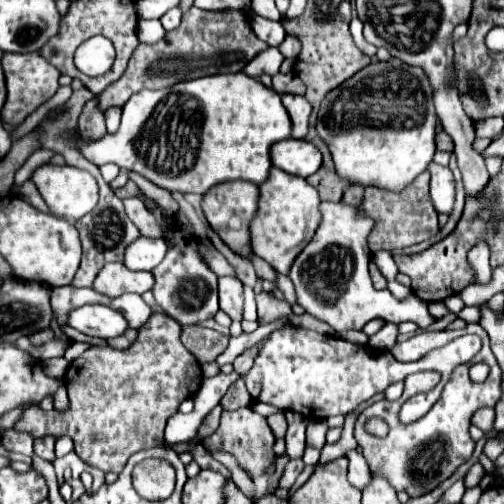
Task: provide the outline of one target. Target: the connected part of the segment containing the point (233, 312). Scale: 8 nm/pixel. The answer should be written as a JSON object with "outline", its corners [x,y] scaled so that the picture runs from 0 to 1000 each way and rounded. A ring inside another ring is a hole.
{"outline":[[[464,548],[433,552],[437,615],[444,615],[460,635],[480,631],[480,560]]]}

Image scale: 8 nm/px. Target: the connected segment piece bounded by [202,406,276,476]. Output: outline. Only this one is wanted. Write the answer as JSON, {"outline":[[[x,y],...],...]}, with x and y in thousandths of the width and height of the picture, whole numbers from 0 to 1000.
{"outline":[[[496,806],[492,810],[472,810],[464,817],[440,817],[440,833],[437,833],[437,845],[433,853],[405,869],[401,881],[405,889],[421,893],[421,889],[433,889],[433,893],[448,893],[456,897],[460,905],[468,905],[468,913],[476,917],[476,925],[496,940],[496,944],[512,944],[524,929],[532,929],[540,921],[540,909],[544,909],[544,897],[540,897],[540,881],[544,881],[544,861],[528,837],[524,825],[516,825],[512,817],[504,817]]]}

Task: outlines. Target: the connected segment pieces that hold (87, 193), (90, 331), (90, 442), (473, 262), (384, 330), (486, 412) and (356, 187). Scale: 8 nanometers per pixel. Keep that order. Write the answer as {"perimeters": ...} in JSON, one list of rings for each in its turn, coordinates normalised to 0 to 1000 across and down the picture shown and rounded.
{"perimeters":[[[[87,325],[79,333],[67,337],[63,349],[75,381],[83,385],[83,393],[91,397],[95,413],[103,425],[131,433],[131,437],[155,437],[167,425],[183,421],[194,405],[194,365],[187,357],[187,349],[171,337],[155,337],[143,329],[103,329],[103,325]]],[[[171,603],[139,615],[131,643],[171,667],[194,671],[234,671],[254,655],[246,627],[202,603]]],[[[310,619],[302,623],[302,635],[278,651],[274,675],[250,690],[230,694],[218,687],[179,687],[163,706],[155,706],[147,718],[139,718],[131,738],[131,770],[139,790],[139,813],[131,817],[83,817],[67,806],[56,810],[40,825],[40,833],[28,841],[32,857],[60,861],[63,869],[83,869],[91,861],[119,869],[135,865],[147,873],[147,897],[179,925],[198,929],[206,937],[238,937],[254,909],[274,893],[294,893],[325,881],[325,849],[329,833],[353,813],[353,806],[385,786],[401,758],[401,734],[393,714],[365,690],[361,675],[361,647],[337,631],[333,623]]],[[[948,476],[948,484],[929,500],[929,520],[940,540],[944,563],[968,563],[976,556],[976,528],[972,528],[972,488],[964,476]]],[[[766,639],[742,667],[734,667],[730,683],[746,694],[774,694],[786,679],[786,667],[790,667],[790,647],[778,639]]],[[[952,810],[937,825],[937,841],[948,845],[960,861],[972,861],[976,857],[976,833],[980,833],[980,810]]],[[[694,365],[690,377],[683,381],[683,393],[679,393],[687,405],[698,405],[698,409],[714,409],[718,397],[722,397],[722,369],[714,365]]]]}

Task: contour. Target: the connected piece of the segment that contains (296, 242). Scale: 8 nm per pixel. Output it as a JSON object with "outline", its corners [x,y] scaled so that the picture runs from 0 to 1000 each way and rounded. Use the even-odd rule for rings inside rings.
{"outline":[[[540,333],[532,357],[516,369],[512,421],[496,452],[504,504],[524,512],[552,544],[571,548],[579,520],[603,496],[603,488],[619,476],[619,468],[627,464],[639,440],[635,401],[639,397],[631,377],[615,369],[603,353],[567,345],[556,333]]]}

